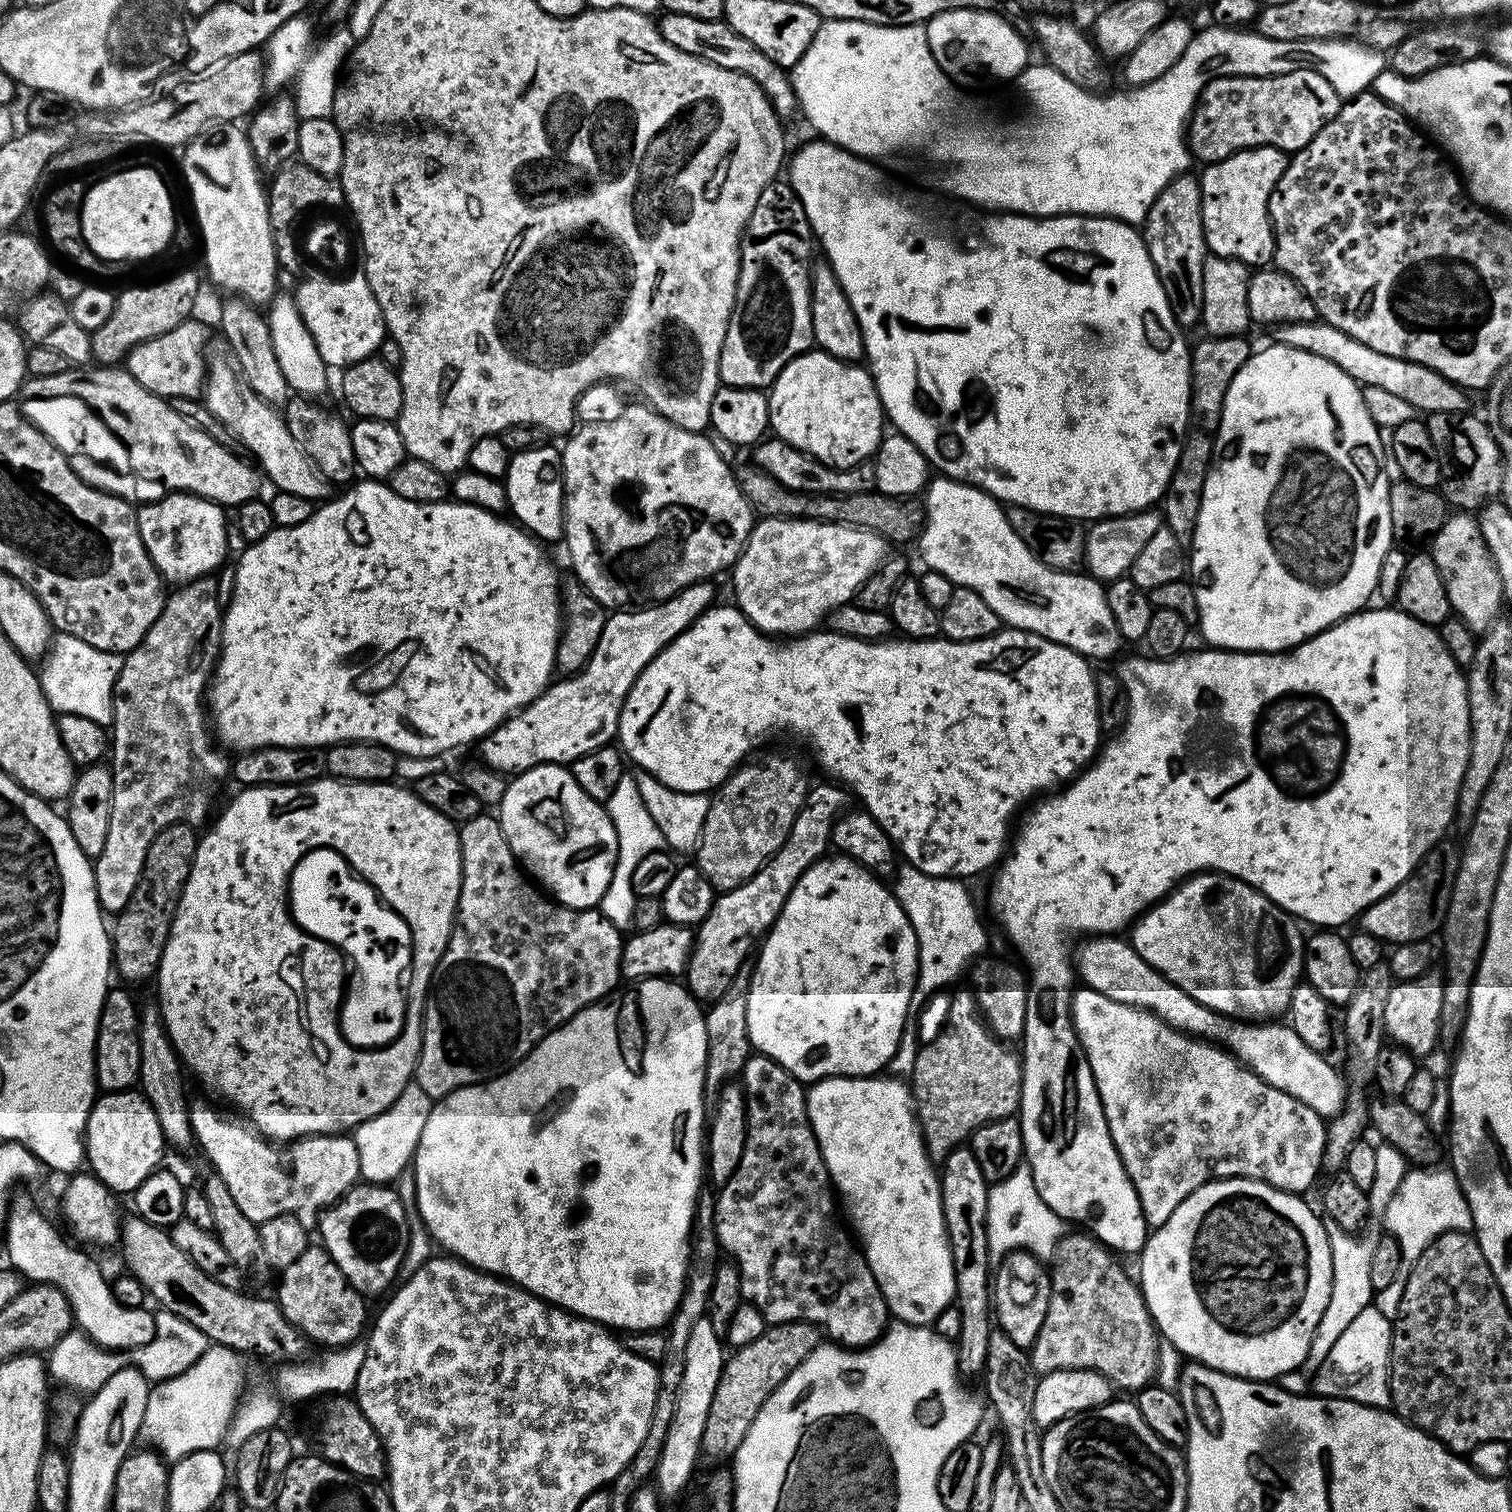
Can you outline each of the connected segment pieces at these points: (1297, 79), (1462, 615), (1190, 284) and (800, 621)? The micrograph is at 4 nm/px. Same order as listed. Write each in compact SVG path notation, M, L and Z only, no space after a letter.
M1309 68L1290 70L1277 76L1217 76L1209 80L1208 85L1200 91L1200 98L1186 125L1188 151L1197 161L1204 160L1205 165L1225 160L1235 152L1246 148L1280 148L1285 154L1295 154L1313 140L1342 110L1342 97L1336 93L1334 86Z
M1472 514L1449 515L1444 525L1438 530L1438 534L1430 541L1430 555L1444 580L1446 597L1449 599L1451 611L1470 631L1477 634L1487 633L1488 629L1501 619L1500 607L1505 607L1506 601L1502 590L1502 578L1498 574L1498 566L1482 538L1482 530L1477 517Z
M1195 175L1175 176L1161 190L1144 219L1142 235L1177 324L1197 323L1202 306L1202 266L1206 245L1200 217L1200 181Z
M786 516L757 519L744 549L730 569L732 588L736 591L735 607L761 632L773 638L795 638L813 631L819 620L821 623L828 613L849 603L862 582L878 570L889 552L889 541L883 536L865 528L855 528L853 524L837 524L835 520L798 520Z

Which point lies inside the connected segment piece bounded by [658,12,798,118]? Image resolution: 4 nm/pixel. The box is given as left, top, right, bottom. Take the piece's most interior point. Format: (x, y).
(715, 41)

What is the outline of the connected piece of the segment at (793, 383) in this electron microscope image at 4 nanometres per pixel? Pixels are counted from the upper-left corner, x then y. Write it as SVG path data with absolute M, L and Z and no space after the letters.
M809 350L795 356L770 385L767 398L768 427L775 439L786 441L799 452L821 460L831 468L852 468L855 464L871 461L886 435L884 405L880 403L871 371L859 363L839 360L819 350Z

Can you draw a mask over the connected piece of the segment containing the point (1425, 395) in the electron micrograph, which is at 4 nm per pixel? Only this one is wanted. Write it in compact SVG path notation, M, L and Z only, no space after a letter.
M1319 319L1297 324L1278 324L1275 325L1274 332L1276 332L1275 343L1306 350L1310 354L1318 354L1318 358L1326 358L1326 362L1338 366L1338 370L1354 378L1356 383L1365 389L1384 390L1387 394L1402 398L1403 402L1408 403L1410 408L1417 413L1457 411L1457 385L1442 374L1438 374L1433 368L1427 368L1413 360L1394 358L1390 354L1378 354L1378 350L1370 350L1370 346L1358 342L1358 338L1350 338L1350 334L1323 323Z

